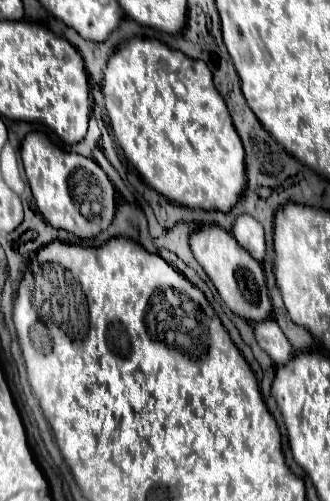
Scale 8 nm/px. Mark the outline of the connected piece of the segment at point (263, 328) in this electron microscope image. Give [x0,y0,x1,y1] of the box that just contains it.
[254,318,292,366]

